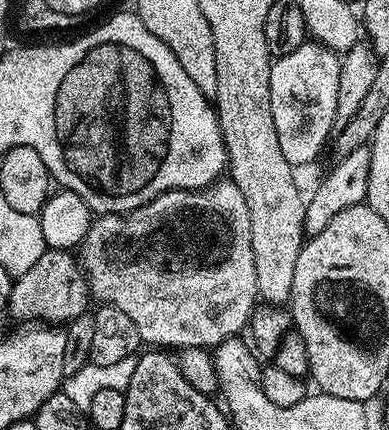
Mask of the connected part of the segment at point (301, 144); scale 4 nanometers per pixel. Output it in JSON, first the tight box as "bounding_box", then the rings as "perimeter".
{"bounding_box":[269,40,340,168],"perimeter":[[[308,40],[297,52],[289,52],[289,56],[281,56],[271,63],[269,96],[273,104],[273,124],[277,124],[281,152],[293,168],[313,161],[322,150],[324,153],[336,129],[340,61],[340,55],[329,47]]]}

